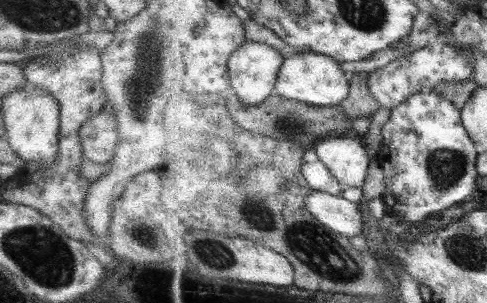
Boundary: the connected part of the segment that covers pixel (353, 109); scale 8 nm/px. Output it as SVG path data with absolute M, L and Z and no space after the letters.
M355 73L350 77L350 82L349 98L340 105L353 119L370 117L381 104L371 91L367 73Z

